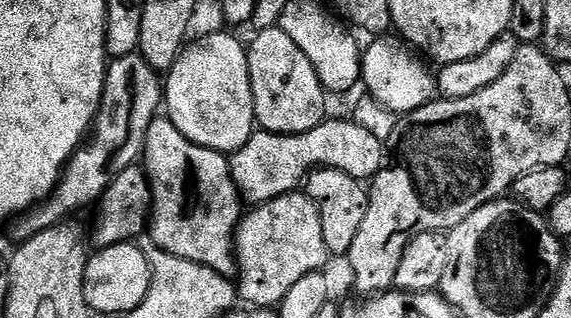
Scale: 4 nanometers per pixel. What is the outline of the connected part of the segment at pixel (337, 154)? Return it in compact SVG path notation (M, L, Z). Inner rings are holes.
M326 120L302 134L272 134L270 130L258 129L249 137L247 144L243 144L243 148L233 151L229 158L229 167L242 199L249 204L260 204L275 200L284 194L294 193L314 170L322 166L347 172L347 176L352 178L371 180L380 172L386 158L387 150L383 142L373 136L367 128L354 120L347 122Z

